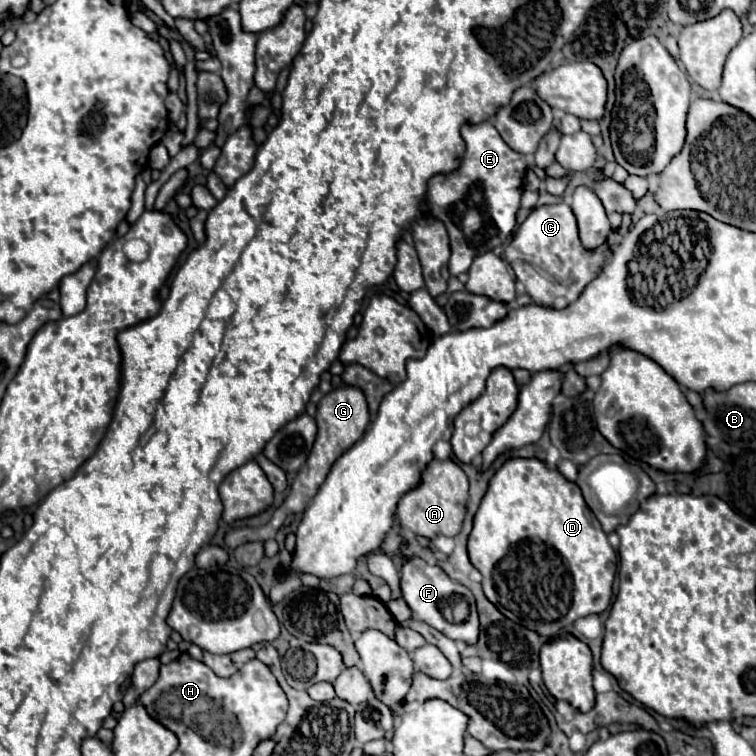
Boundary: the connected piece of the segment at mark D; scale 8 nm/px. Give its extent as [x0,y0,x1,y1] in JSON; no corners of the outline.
[467,457,617,637]

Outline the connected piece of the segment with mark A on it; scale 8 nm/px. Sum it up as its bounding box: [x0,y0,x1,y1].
[397,459,469,537]

